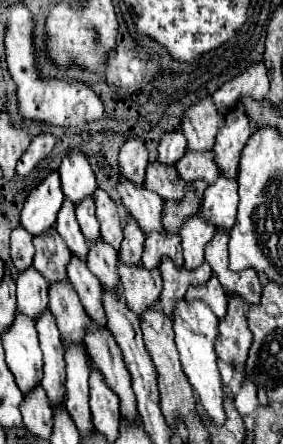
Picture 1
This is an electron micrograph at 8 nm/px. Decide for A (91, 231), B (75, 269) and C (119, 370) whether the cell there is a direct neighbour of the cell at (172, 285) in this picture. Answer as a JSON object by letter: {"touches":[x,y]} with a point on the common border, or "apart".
{"A":"apart","B":"apart","C":"apart"}

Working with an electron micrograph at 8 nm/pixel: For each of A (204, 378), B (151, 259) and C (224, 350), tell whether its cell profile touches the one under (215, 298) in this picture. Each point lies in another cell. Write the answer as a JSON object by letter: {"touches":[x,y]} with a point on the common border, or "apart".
{"A":{"touches":[204,304]},"B":"apart","C":{"touches":[226,310]}}

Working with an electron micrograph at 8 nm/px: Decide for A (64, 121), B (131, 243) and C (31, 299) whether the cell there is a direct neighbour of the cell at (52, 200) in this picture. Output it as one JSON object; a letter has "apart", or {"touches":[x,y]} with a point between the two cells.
{"A":"apart","B":"apart","C":"apart"}

